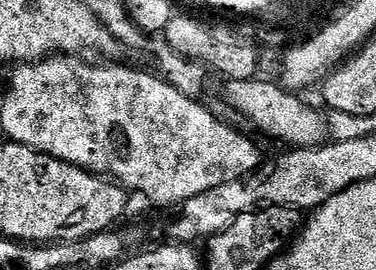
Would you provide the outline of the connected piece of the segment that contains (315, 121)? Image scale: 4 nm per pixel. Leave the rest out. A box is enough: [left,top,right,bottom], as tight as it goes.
[224,80,329,150]

